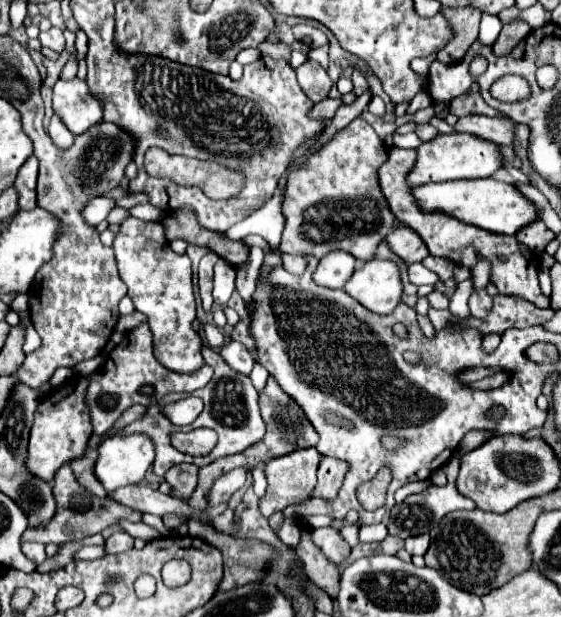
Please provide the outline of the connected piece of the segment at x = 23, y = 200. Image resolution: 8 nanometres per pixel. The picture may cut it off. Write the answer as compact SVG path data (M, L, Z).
M34 155L19 168L17 180L13 184L13 188L19 194L19 200L17 200L19 210L31 210L31 208L37 207L36 186L38 170L38 160Z

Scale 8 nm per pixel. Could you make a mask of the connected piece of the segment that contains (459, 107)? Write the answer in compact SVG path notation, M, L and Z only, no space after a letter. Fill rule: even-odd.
M477 86L471 88L471 92L467 96L459 96L455 98L450 104L451 113L455 114L457 117L462 117L464 112L487 112L489 116L499 116L499 118L509 118L507 114L499 112L499 110L493 110L491 106L487 106L483 102L483 98L479 96L479 90Z

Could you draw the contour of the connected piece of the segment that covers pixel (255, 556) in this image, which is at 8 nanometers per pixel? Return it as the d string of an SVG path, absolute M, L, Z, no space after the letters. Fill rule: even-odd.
M187 522L187 526L191 536L197 536L217 546L223 554L225 578L219 582L217 592L227 592L245 586L263 576L263 570L269 564L273 554L273 550L267 544L259 540L233 538L223 532L211 530L211 526L199 526L199 522Z

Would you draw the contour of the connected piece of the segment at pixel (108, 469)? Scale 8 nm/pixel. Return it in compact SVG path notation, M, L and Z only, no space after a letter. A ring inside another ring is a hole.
M133 434L127 438L107 438L99 446L95 476L111 494L117 488L139 484L153 464L153 444L147 436Z

